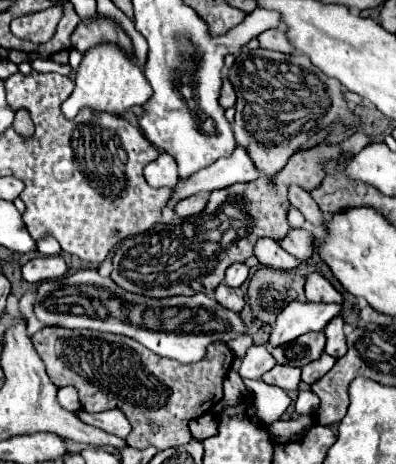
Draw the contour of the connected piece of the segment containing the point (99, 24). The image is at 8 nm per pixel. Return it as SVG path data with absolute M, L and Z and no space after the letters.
M101 16L91 22L79 22L79 26L71 36L71 44L81 54L85 54L91 46L97 46L97 44L115 44L125 54L129 54L129 58L133 58L133 44L129 36L115 22Z

